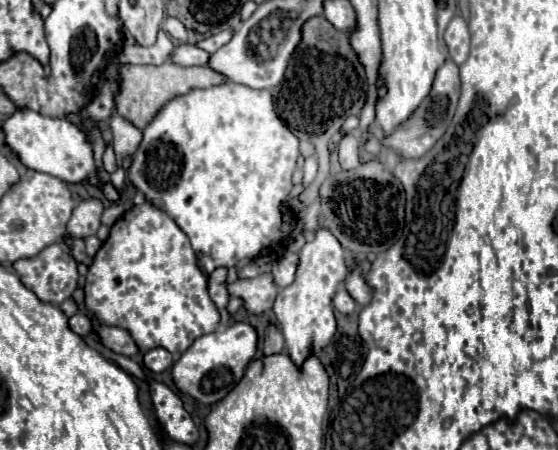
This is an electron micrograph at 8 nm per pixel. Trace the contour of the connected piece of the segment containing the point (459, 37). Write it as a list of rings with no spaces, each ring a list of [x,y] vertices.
[[[454,17],[444,33],[446,45],[448,45],[448,55],[456,65],[462,65],[468,59],[470,51],[470,33],[468,25],[462,17]]]

